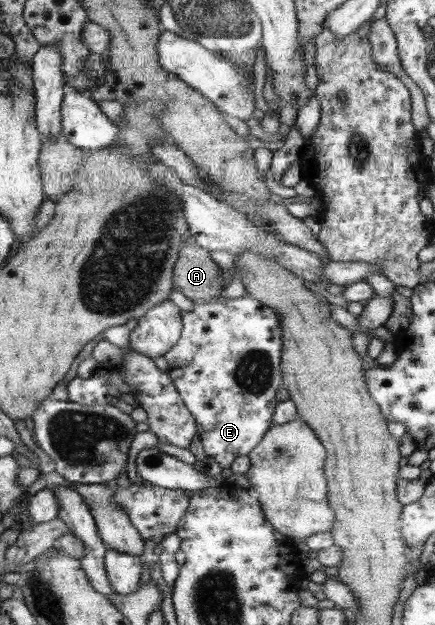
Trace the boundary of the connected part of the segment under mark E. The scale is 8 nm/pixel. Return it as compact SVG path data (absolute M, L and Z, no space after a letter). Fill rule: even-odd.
M248 294L235 299L223 299L218 301L202 301L193 302L193 310L189 312L182 311L182 330L178 337L177 343L162 356L167 360L166 374L171 378L173 385L176 387L177 393L183 398L184 404L195 418L198 436L200 437L203 449L207 457L213 458L221 468L229 468L233 461L242 456L249 456L252 451L263 441L264 435L275 424L273 420L276 406L279 404L277 397L278 390L283 386L283 335L281 335L282 327L280 326L280 317L273 311L272 307L253 299Z

